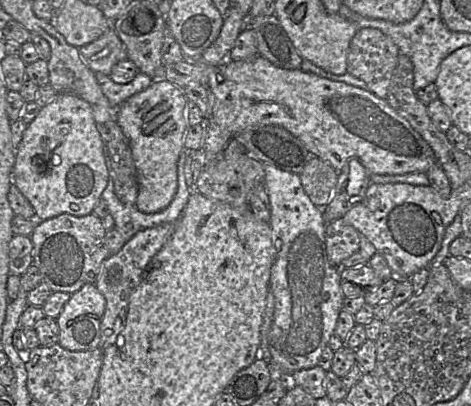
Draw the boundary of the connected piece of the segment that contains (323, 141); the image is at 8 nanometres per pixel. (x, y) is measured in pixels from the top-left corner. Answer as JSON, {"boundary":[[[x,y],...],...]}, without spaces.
{"boundary":[[[258,55],[249,60],[225,60],[217,66],[217,73],[208,82],[215,97],[211,116],[204,120],[205,139],[202,151],[206,161],[224,158],[223,150],[228,142],[242,130],[256,125],[278,125],[298,138],[316,157],[329,162],[338,172],[350,159],[357,159],[373,175],[403,175],[425,173],[434,165],[436,158],[423,137],[400,116],[386,100],[368,90],[331,81],[302,69],[287,70],[275,66]]]}

